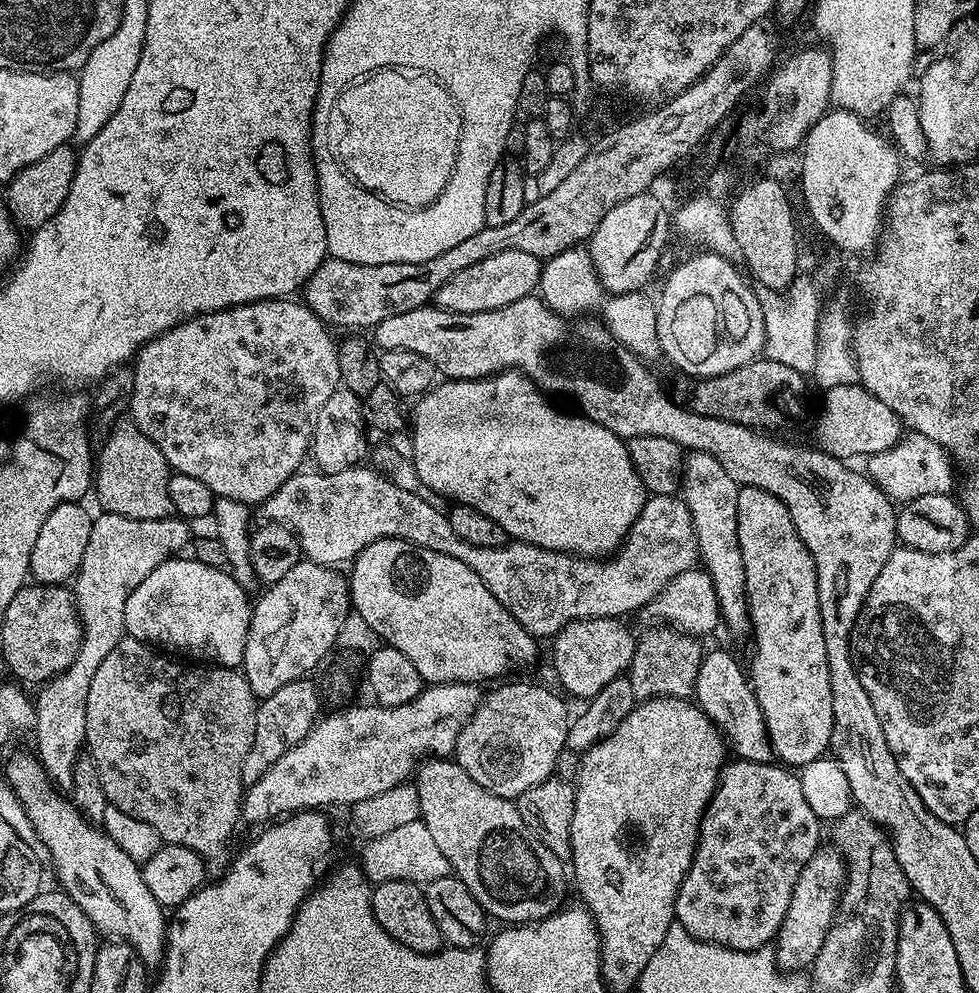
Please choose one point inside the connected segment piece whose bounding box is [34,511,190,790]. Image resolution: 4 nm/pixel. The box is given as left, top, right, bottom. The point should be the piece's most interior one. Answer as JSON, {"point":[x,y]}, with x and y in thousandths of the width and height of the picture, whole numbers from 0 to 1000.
{"point":[124,555]}

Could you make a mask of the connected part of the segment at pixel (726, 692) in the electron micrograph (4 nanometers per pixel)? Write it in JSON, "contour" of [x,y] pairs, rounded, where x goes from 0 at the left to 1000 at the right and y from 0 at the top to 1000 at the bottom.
{"contour":[[[720,656],[717,667],[713,671],[713,683],[711,684],[711,695],[709,707],[716,715],[723,720],[725,727],[731,729],[731,734],[740,742],[743,752],[752,756],[751,760],[757,765],[774,767],[775,769],[785,768],[790,764],[791,758],[789,748],[782,735],[782,727],[778,719],[778,711],[774,711],[774,703],[770,699],[765,682],[756,674],[756,669],[744,657]]]}

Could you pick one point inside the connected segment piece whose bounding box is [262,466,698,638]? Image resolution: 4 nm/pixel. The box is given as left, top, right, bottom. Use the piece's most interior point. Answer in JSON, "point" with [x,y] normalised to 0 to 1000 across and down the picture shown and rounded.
{"point":[341,519]}

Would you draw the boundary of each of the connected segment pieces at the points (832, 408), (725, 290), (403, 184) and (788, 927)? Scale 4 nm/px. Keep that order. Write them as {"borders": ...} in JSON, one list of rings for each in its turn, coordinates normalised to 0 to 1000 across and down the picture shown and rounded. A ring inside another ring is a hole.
{"borders":[[[[861,387],[845,392],[841,396],[838,416],[834,419],[832,450],[852,461],[866,465],[869,459],[886,461],[901,453],[909,453],[919,444],[921,428],[917,417],[905,409],[893,397],[883,392],[883,388]]],[[[719,252],[715,256],[705,259],[700,266],[693,267],[683,276],[674,294],[670,312],[670,340],[674,344],[675,355],[679,360],[683,359],[706,381],[732,379],[754,373],[758,368],[773,362],[782,350],[780,310],[761,275],[729,253]]],[[[389,68],[388,72],[379,74],[362,85],[356,86],[359,93],[355,93],[350,101],[347,101],[345,108],[346,122],[351,125],[351,130],[355,132],[354,137],[346,140],[346,150],[341,155],[346,161],[348,169],[360,178],[364,184],[375,189],[377,193],[383,193],[385,197],[395,201],[398,205],[403,205],[410,209],[433,209],[437,205],[442,205],[451,195],[451,191],[456,191],[456,183],[460,183],[462,172],[466,166],[468,159],[468,147],[470,146],[470,136],[472,135],[472,127],[474,122],[470,119],[470,108],[467,107],[466,101],[459,93],[454,90],[454,86],[443,77],[437,76],[436,73],[427,73],[424,68]],[[386,149],[386,169],[382,169],[382,173],[374,173],[374,169],[378,171],[378,151]]],[[[850,852],[839,853],[829,861],[827,868],[819,872],[819,880],[815,880],[815,888],[811,888],[807,916],[803,916],[803,924],[791,948],[794,972],[805,977],[821,977],[834,968],[836,957],[840,957],[840,949],[844,949],[844,941],[854,923],[854,911],[862,897],[863,881],[862,864]]]]}

